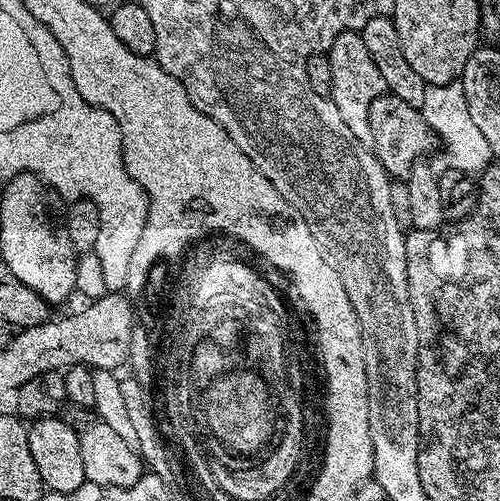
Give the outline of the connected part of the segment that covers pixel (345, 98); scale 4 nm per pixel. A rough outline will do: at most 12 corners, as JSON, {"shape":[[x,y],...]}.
{"shape":[[358,31],[328,56],[332,91],[348,131],[369,146],[368,111],[387,92]]}

